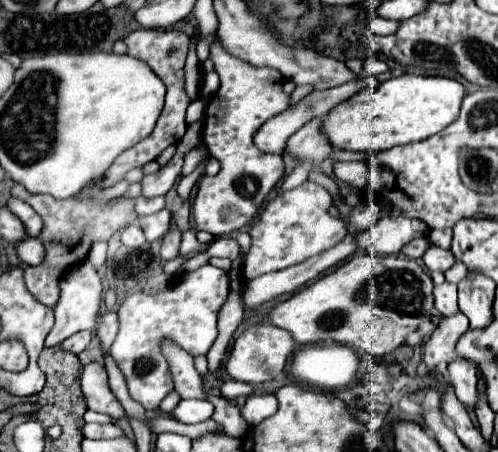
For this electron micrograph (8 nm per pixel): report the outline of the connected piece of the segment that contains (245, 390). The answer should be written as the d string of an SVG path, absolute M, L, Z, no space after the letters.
M225 381L221 385L221 393L225 399L235 399L239 395L251 395L253 393L253 387L249 383L241 383L241 381Z

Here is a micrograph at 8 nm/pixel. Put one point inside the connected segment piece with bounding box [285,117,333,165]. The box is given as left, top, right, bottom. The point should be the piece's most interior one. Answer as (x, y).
(309, 142)

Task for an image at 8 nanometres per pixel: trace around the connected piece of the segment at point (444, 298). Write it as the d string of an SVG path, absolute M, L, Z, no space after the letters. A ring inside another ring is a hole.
M443 283L443 285L435 285L433 289L435 295L435 307L439 309L441 315L453 315L457 313L457 287L453 283Z

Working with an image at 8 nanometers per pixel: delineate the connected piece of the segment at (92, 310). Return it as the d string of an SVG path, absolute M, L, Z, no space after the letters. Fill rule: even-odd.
M89 261L81 263L81 267L75 267L73 271L69 271L69 275L65 275L65 279L61 281L61 299L55 307L55 327L47 335L45 347L55 347L79 331L85 331L85 329L93 331L97 325L97 319L99 319L101 291L103 291L101 279Z

